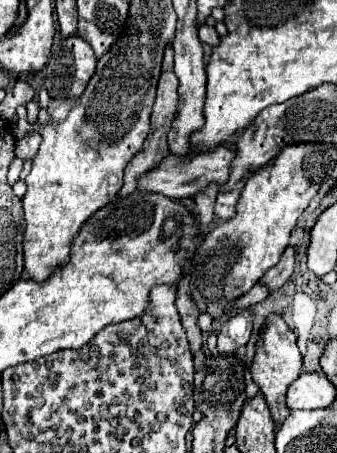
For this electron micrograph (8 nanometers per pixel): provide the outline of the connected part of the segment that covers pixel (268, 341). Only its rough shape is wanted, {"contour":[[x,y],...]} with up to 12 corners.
{"contour":[[268,316],[250,370],[274,422],[286,388],[302,372],[296,334]]}

